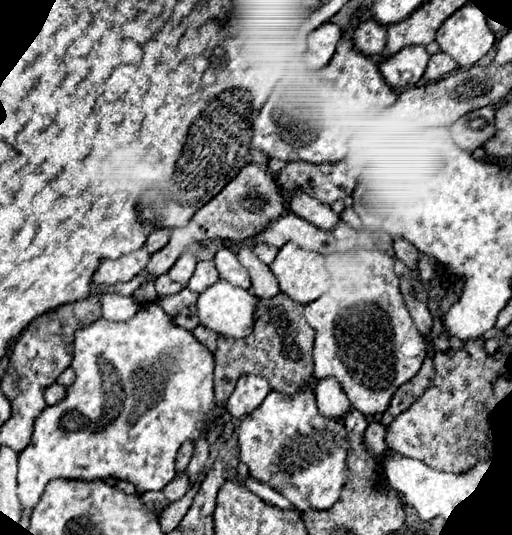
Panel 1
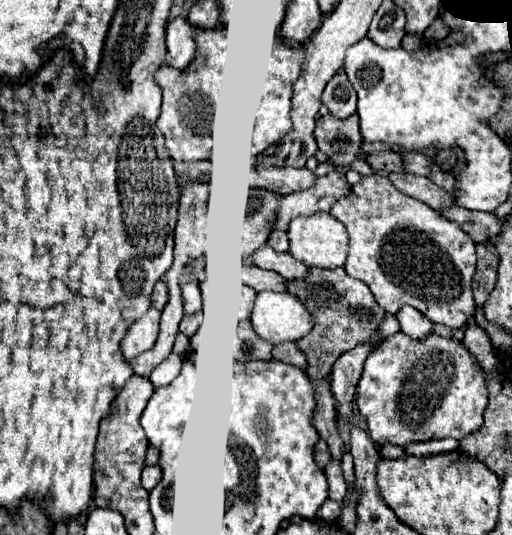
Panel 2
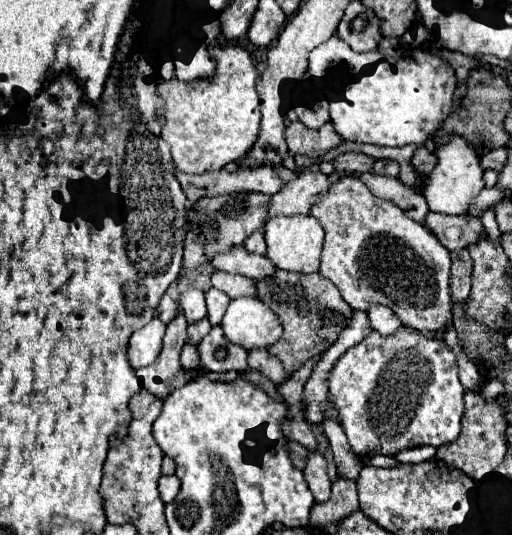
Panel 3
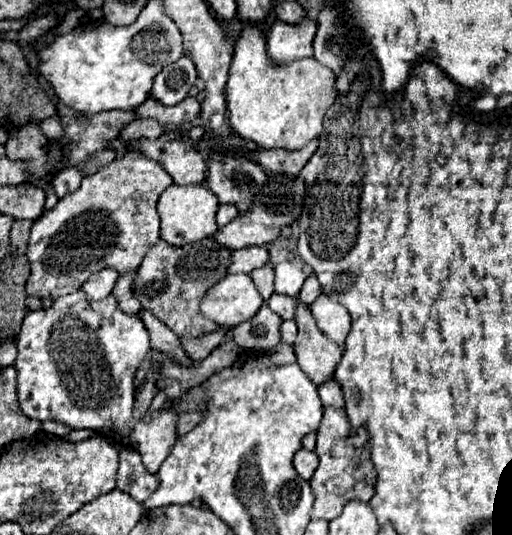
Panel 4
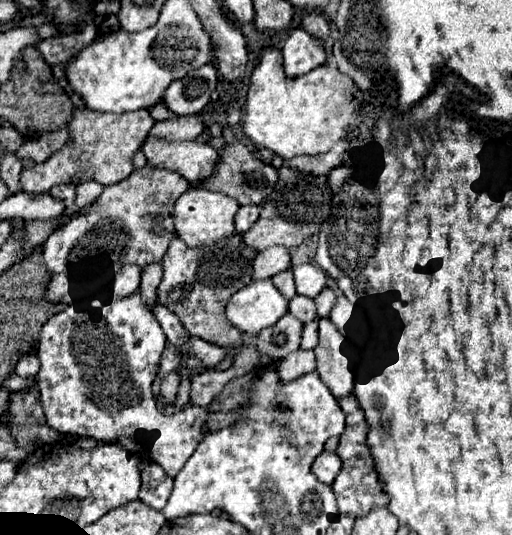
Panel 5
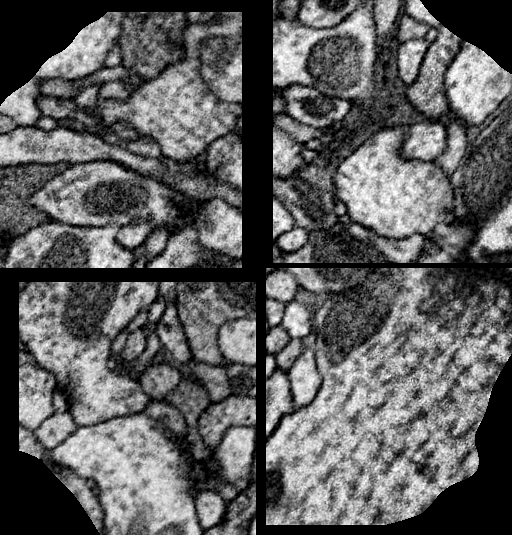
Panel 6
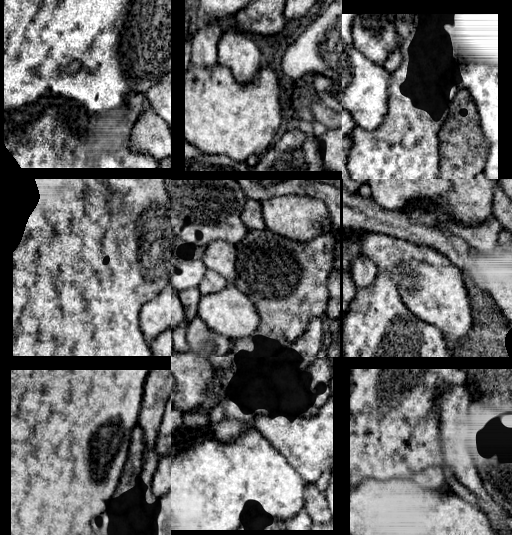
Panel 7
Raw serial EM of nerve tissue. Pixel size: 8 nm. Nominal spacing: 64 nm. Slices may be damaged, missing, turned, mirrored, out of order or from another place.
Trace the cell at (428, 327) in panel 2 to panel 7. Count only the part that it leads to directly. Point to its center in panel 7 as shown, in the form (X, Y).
(363, 269)

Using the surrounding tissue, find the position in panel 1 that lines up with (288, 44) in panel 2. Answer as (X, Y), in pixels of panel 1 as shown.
(378, 84)

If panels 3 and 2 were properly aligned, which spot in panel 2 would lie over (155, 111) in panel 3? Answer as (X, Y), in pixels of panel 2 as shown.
(149, 101)

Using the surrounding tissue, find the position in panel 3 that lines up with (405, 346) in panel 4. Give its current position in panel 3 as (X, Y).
(73, 367)

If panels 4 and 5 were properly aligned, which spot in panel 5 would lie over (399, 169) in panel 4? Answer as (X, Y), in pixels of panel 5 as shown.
(418, 173)

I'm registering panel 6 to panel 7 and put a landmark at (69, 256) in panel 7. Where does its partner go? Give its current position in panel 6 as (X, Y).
(408, 395)

